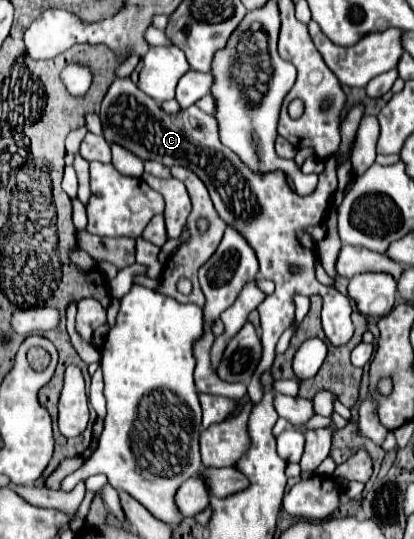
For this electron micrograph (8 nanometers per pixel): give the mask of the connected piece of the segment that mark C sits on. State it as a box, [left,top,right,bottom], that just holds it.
[100,77,354,403]

